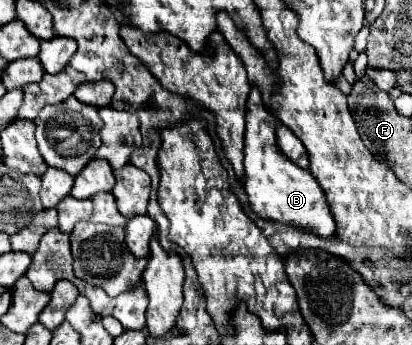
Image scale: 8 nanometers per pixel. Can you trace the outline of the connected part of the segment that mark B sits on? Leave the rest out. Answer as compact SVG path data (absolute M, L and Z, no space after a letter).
M252 86L246 104L244 134L244 188L248 192L250 206L262 218L310 228L320 236L332 236L336 224L328 212L324 190L320 184L316 184L316 178L310 170L298 168L286 156L282 156L276 144L276 124L280 124L280 120L274 118L270 110L266 110L260 88Z

